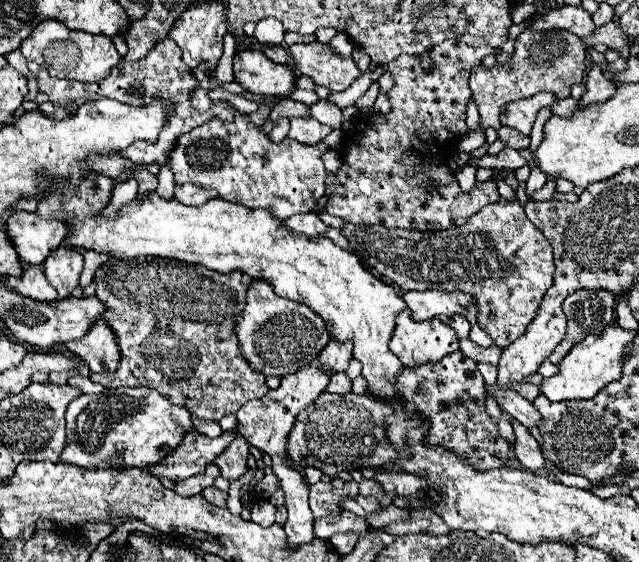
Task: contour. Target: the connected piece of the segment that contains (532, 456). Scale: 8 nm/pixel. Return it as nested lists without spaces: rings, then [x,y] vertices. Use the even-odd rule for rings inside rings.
[[[511,417],[511,425],[515,429],[515,455],[521,461],[521,465],[531,469],[531,471],[541,469],[543,467],[543,455],[541,455],[541,447],[535,441],[535,437],[515,417]]]

